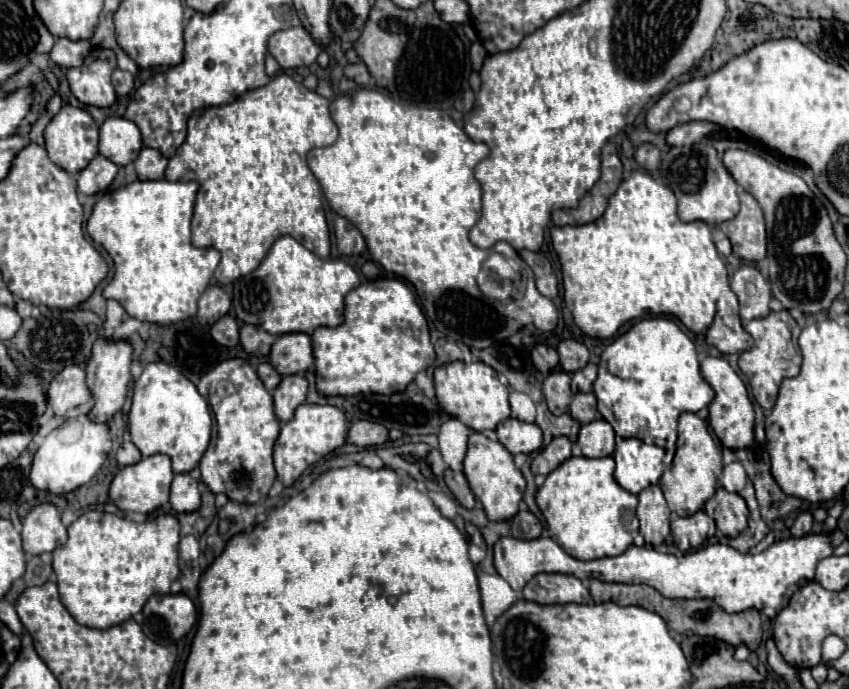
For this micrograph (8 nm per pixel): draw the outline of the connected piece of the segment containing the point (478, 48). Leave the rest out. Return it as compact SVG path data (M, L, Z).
M480 40L474 42L470 48L470 58L472 67L475 71L479 71L483 65L483 61L487 56L487 52Z

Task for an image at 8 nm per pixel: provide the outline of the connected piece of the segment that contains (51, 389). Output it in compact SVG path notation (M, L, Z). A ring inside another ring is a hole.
M66 366L60 374L56 374L50 384L46 384L46 398L54 416L66 416L78 406L90 410L94 404L86 386L86 374L80 366Z

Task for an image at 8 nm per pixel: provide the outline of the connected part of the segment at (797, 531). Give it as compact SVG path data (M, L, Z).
M802 512L798 518L796 518L796 522L794 522L794 526L790 528L790 532L792 532L792 536L806 536L806 534L810 534L812 532L812 524L814 524L814 520L812 520L812 514L810 512Z

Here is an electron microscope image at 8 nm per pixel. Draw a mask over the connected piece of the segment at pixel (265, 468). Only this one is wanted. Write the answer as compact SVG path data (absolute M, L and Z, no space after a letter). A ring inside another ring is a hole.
M242 358L224 360L210 372L210 378L208 404L214 412L218 432L200 460L202 482L214 494L222 492L234 502L260 502L276 480L272 448L280 432L280 422L274 416L272 396L256 376L256 370Z

